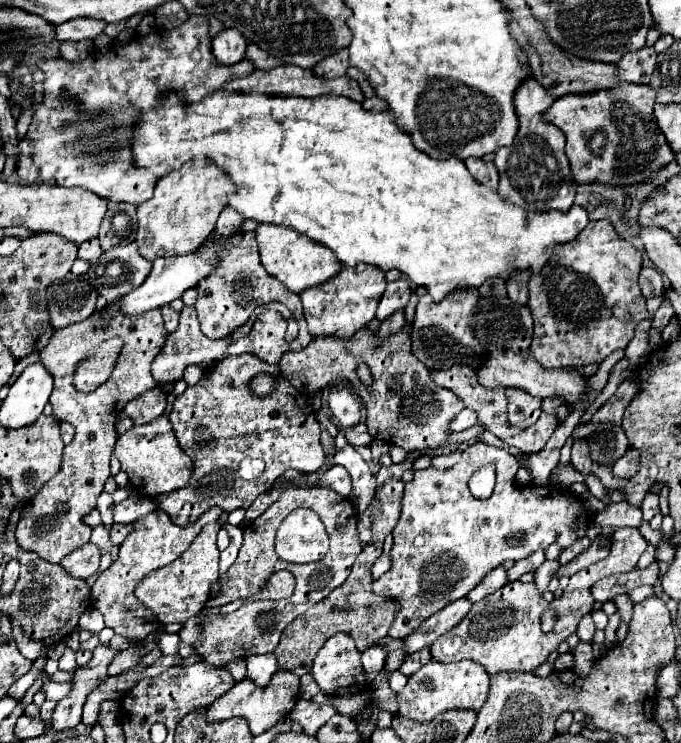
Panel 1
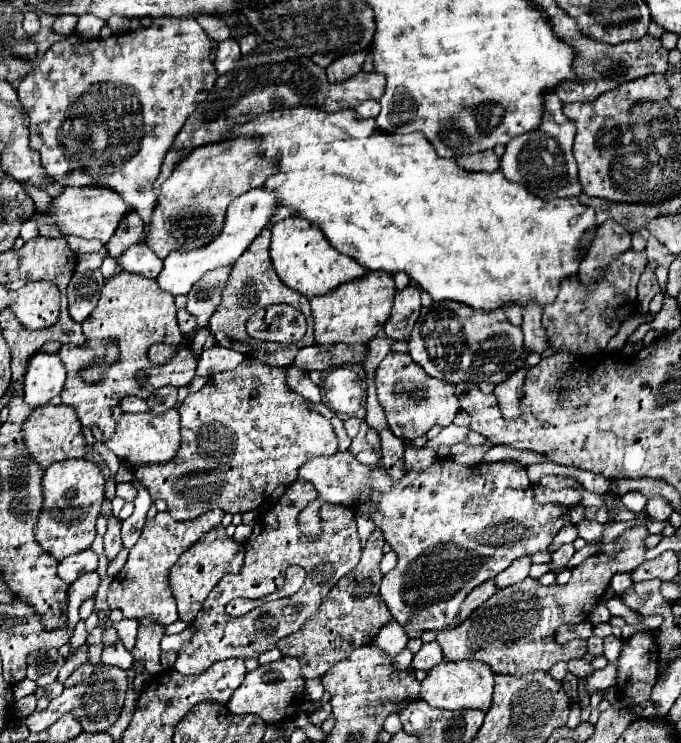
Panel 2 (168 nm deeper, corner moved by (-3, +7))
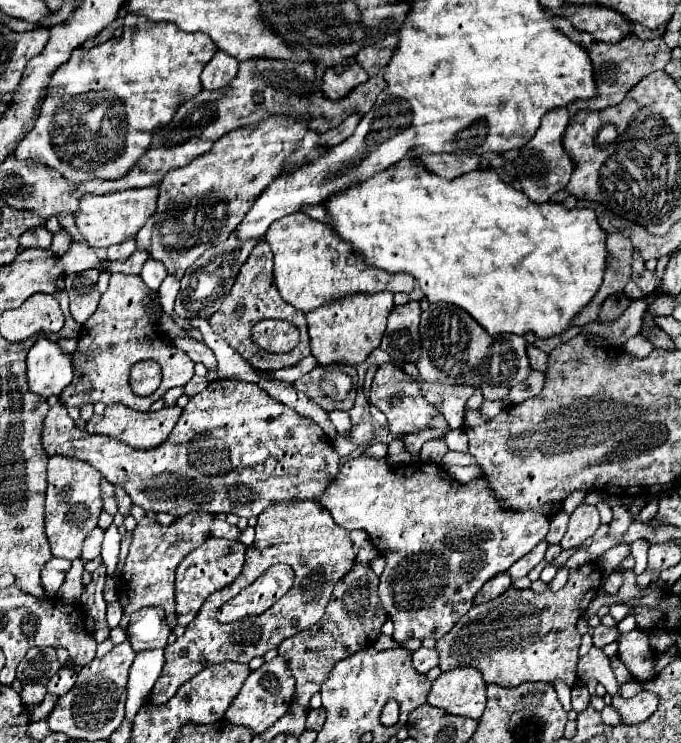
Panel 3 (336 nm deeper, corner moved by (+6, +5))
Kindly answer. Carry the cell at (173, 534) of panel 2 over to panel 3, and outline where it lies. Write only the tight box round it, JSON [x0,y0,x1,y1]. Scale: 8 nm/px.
[119,513,215,629]

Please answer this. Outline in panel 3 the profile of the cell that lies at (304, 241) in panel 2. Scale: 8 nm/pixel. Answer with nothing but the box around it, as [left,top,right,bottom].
[265,213,415,313]

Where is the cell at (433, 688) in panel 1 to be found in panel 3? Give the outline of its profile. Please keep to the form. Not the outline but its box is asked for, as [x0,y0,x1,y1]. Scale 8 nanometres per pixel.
[427,667,485,719]

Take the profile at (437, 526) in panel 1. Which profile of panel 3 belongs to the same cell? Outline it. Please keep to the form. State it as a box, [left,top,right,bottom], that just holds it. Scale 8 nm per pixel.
[319,457,549,643]

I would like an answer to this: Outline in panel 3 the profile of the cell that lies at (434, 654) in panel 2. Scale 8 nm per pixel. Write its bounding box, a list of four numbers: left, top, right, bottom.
[413,647,439,673]

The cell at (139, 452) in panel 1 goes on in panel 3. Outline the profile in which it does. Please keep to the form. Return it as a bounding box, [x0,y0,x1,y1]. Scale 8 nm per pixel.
[87,403,181,449]

